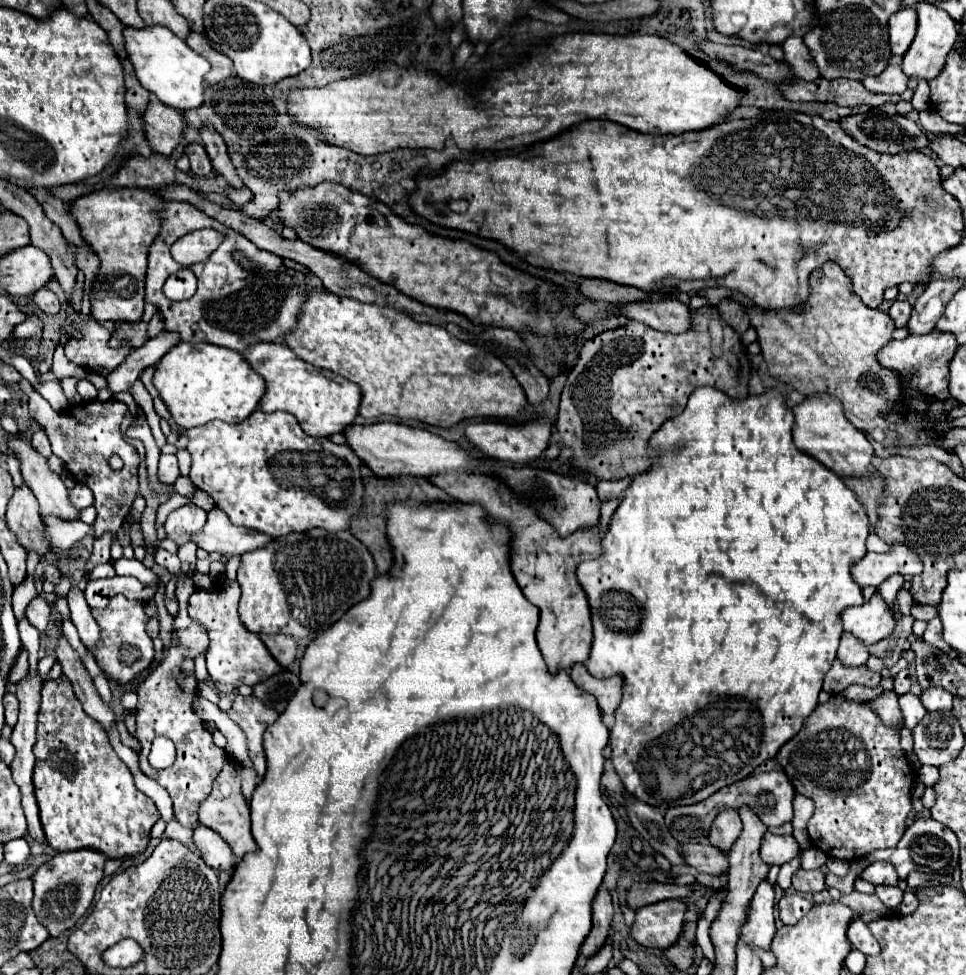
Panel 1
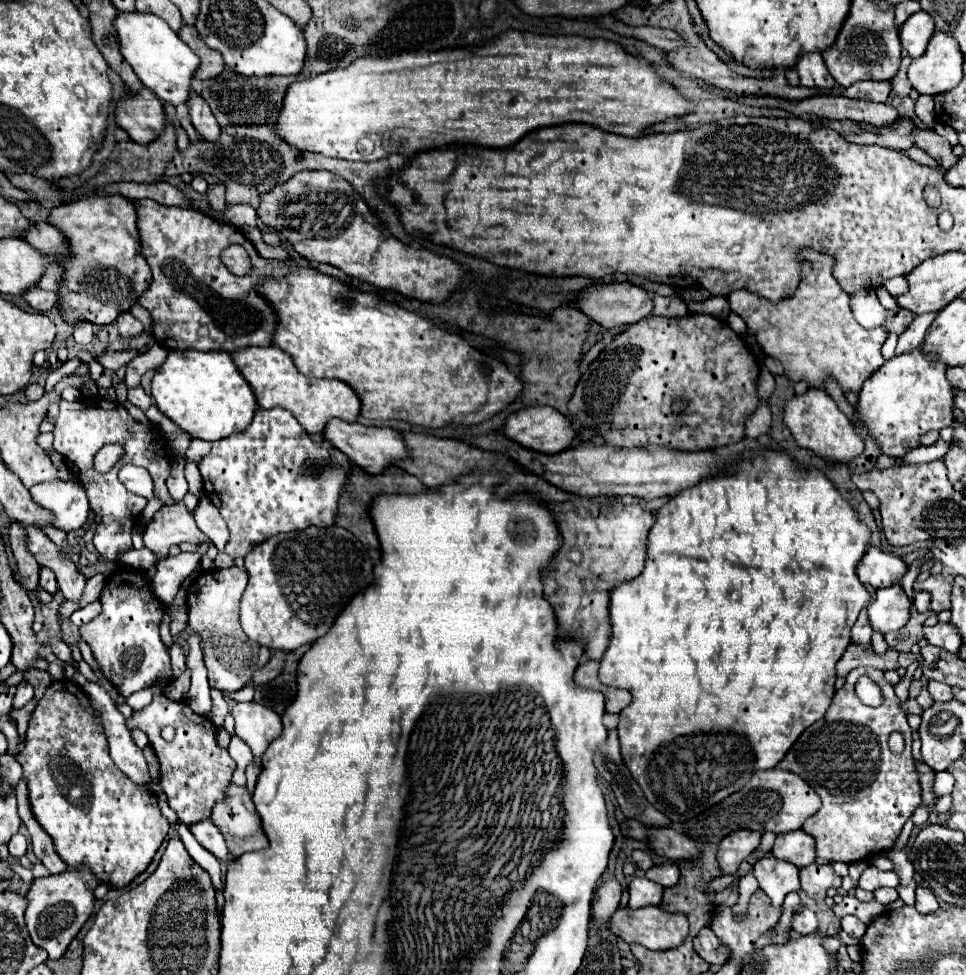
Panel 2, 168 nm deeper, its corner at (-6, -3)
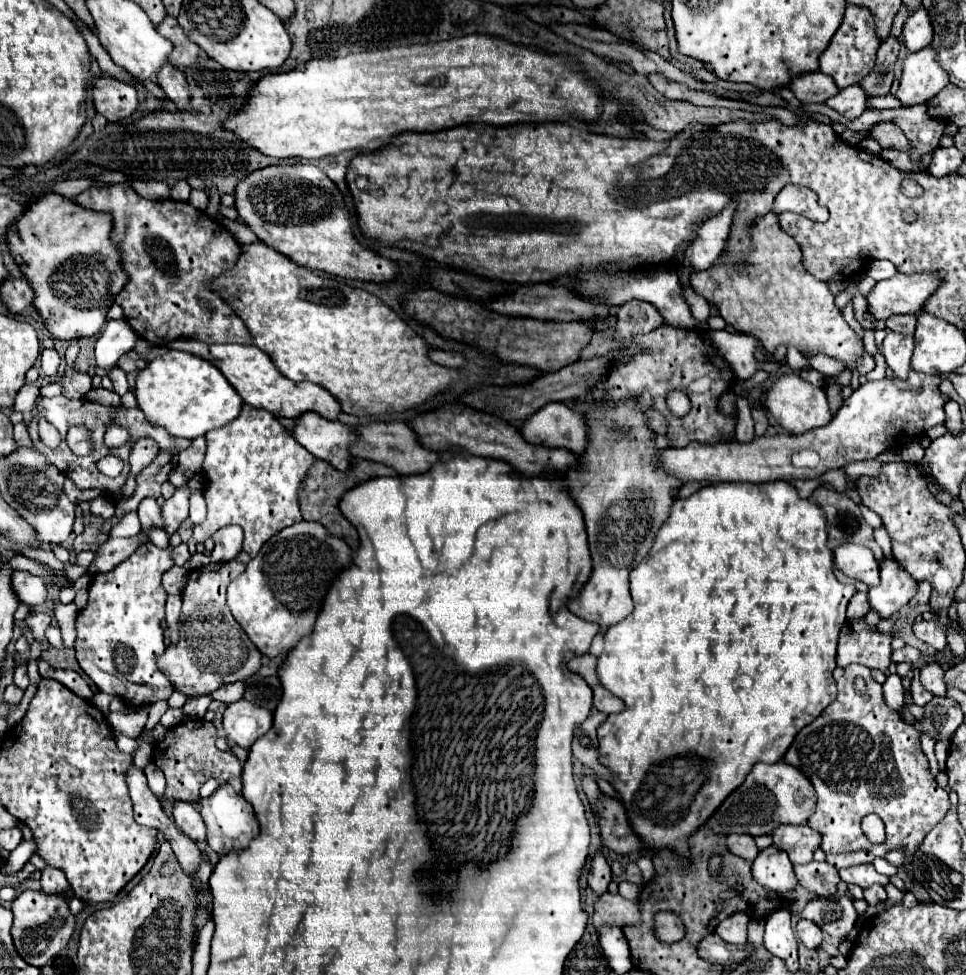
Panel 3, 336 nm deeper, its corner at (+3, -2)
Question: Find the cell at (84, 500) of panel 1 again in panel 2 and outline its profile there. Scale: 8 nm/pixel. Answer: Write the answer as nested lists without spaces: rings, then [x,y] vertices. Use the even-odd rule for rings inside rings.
[[[50,480],[30,488],[32,500],[52,514],[54,528],[62,532],[76,532],[88,518],[88,498],[78,482]]]

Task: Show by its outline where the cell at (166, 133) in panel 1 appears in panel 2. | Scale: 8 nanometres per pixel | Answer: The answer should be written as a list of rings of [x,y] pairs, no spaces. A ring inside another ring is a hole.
[[[148,90],[128,92],[116,104],[116,124],[128,132],[128,136],[138,144],[148,144],[154,140],[166,124],[162,102]]]

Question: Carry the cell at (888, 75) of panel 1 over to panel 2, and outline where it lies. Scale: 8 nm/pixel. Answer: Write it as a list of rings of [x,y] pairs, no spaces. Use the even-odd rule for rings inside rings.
[[[858,82],[842,92],[846,98],[868,100],[868,102],[886,102],[890,94],[890,82]]]

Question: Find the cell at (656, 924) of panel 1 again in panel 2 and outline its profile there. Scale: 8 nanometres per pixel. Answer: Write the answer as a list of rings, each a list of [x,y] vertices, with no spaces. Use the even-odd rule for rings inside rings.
[[[646,906],[646,908],[638,908],[638,910],[632,910],[632,908],[618,908],[614,912],[614,916],[610,918],[610,932],[618,938],[622,938],[624,942],[632,944],[632,942],[638,942],[650,950],[670,950],[670,948],[676,948],[678,944],[682,944],[682,940],[686,938],[688,934],[688,922],[686,922],[686,916],[682,914],[668,914],[668,912],[662,912],[658,906]]]

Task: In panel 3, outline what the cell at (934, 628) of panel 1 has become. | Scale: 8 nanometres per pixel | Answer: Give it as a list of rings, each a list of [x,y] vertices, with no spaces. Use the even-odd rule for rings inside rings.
[[[939,621],[915,623],[913,631],[923,643],[927,643],[935,651],[943,651],[947,647],[947,627]]]

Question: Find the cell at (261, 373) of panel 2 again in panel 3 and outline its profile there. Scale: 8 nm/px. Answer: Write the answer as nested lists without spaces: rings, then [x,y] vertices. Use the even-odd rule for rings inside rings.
[[[181,339],[181,341],[169,343],[169,347],[189,351],[193,355],[199,355],[211,361],[217,369],[223,371],[227,381],[235,387],[235,391],[241,395],[241,399],[247,405],[257,407],[257,409],[267,409],[277,417],[297,419],[297,415],[315,411],[325,419],[337,419],[337,415],[341,413],[341,403],[337,403],[337,399],[329,391],[325,391],[325,387],[319,387],[309,381],[295,383],[287,379],[283,373],[279,373],[271,357],[255,345],[205,345],[193,339]]]

